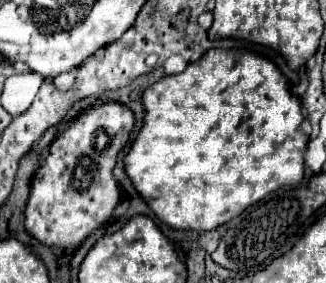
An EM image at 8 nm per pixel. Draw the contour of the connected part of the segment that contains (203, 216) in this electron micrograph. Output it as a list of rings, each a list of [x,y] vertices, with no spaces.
[[[213,48],[205,56],[201,56],[197,62],[191,62],[181,74],[163,76],[159,82],[151,84],[143,92],[143,108],[145,108],[143,128],[139,130],[137,138],[133,140],[129,152],[127,152],[125,160],[123,160],[125,162],[125,172],[131,178],[133,186],[137,188],[137,192],[141,194],[141,198],[159,216],[159,220],[165,222],[167,226],[175,228],[175,230],[197,230],[197,232],[215,230],[217,226],[227,224],[229,220],[239,216],[249,206],[257,204],[269,192],[273,192],[273,190],[277,190],[281,186],[299,184],[303,180],[303,172],[305,172],[303,154],[305,154],[309,138],[301,130],[301,122],[303,122],[301,102],[299,102],[299,98],[295,98],[295,94],[291,94],[289,82],[279,72],[279,68],[271,60],[267,60],[263,56],[257,56],[257,54],[247,52],[247,50],[219,50],[219,48]]]

